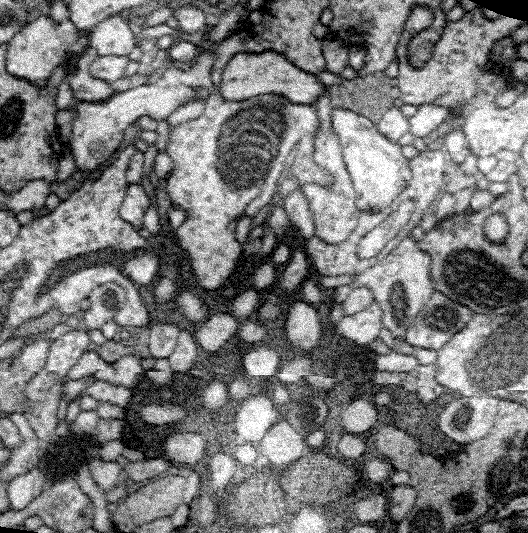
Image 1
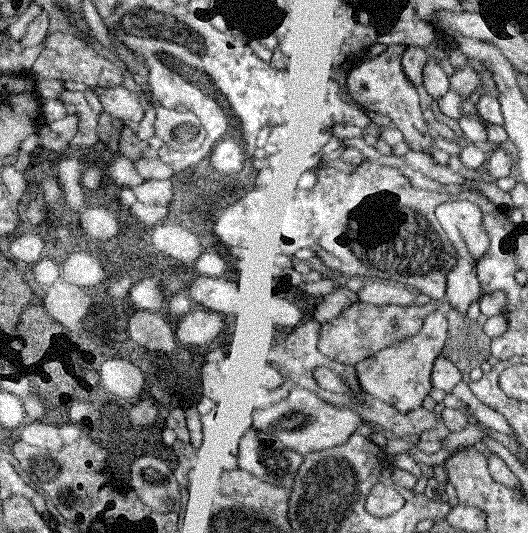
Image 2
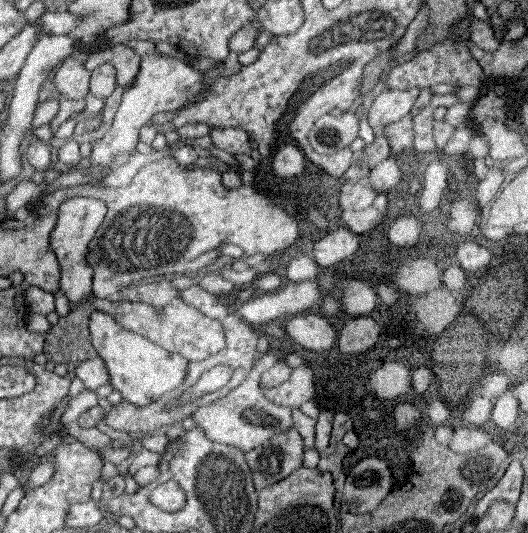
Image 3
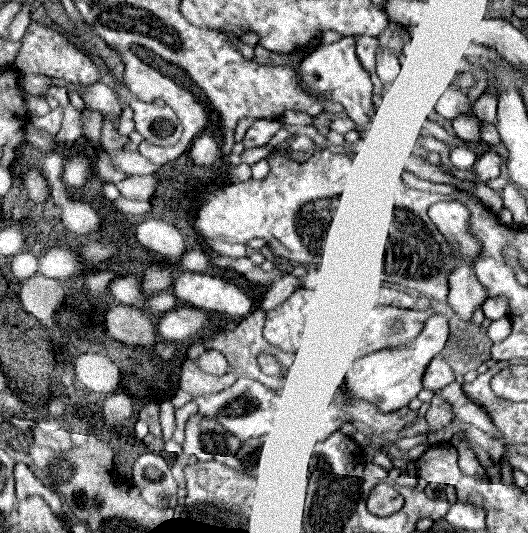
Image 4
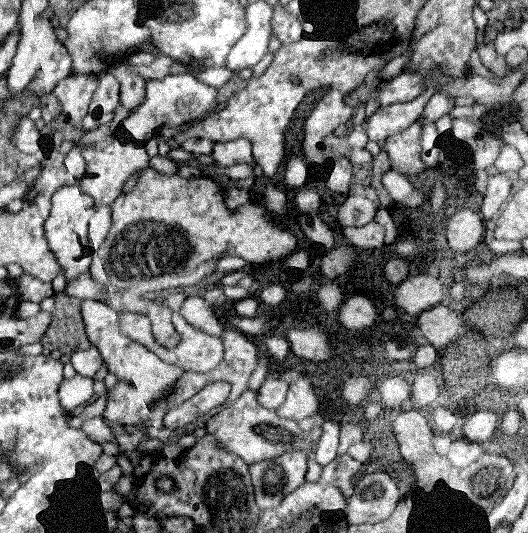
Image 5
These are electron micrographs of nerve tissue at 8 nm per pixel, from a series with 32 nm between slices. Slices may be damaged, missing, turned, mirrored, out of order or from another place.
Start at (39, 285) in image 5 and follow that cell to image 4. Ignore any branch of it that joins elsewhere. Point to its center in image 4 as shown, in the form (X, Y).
(496, 309)

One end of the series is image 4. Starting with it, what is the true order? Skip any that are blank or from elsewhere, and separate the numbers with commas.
4, 2, 3, 1, 5

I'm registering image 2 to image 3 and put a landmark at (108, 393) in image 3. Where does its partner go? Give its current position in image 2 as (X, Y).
(434, 396)

